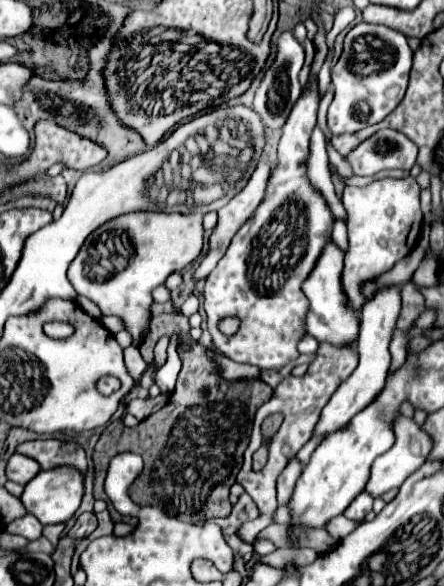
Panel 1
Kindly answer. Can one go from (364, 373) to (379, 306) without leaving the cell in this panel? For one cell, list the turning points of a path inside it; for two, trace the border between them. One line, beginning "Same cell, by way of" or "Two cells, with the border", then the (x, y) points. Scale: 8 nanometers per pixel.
Same cell, by way of (370, 340)

